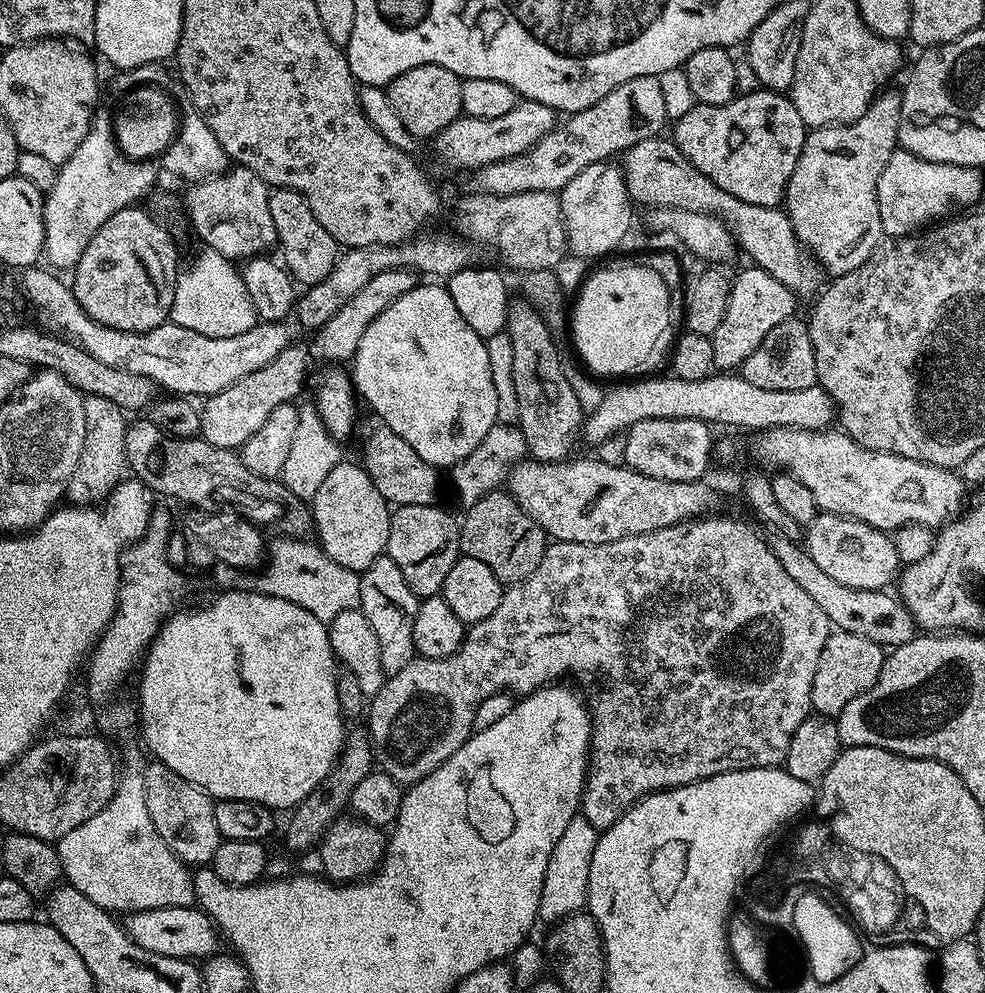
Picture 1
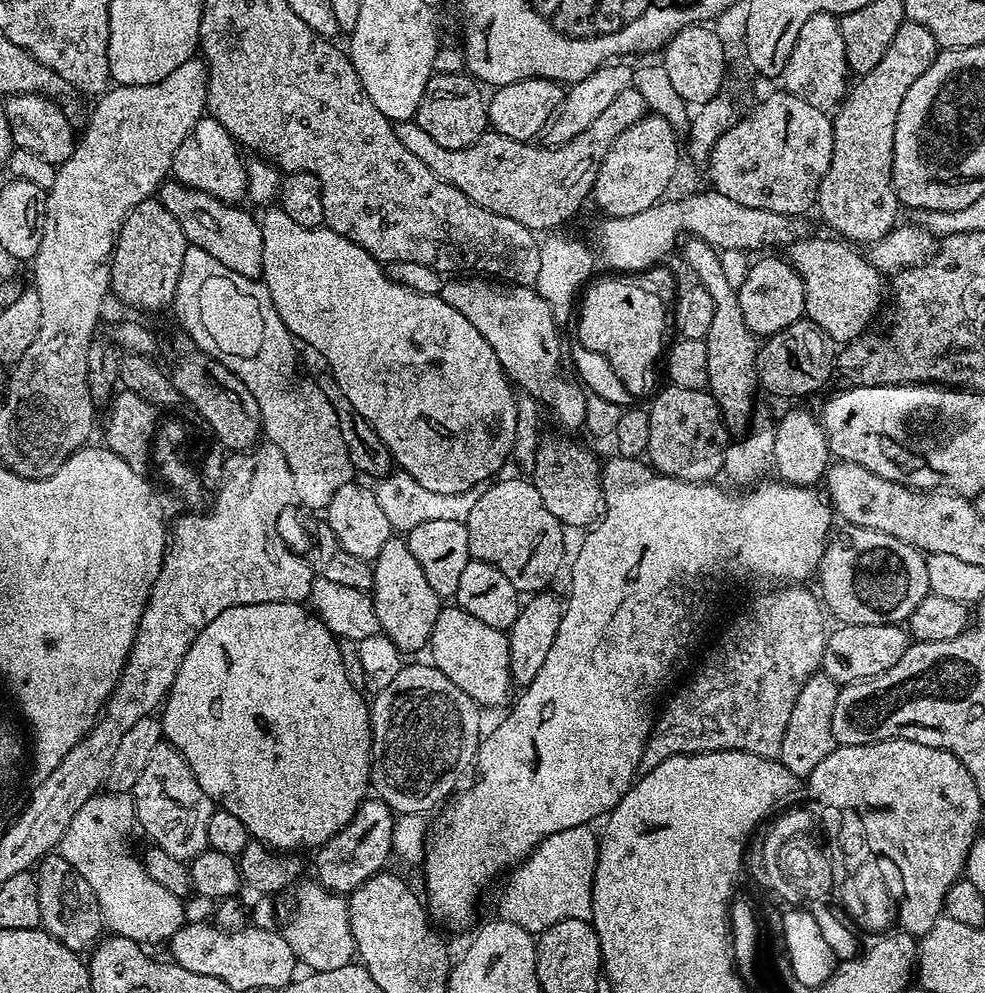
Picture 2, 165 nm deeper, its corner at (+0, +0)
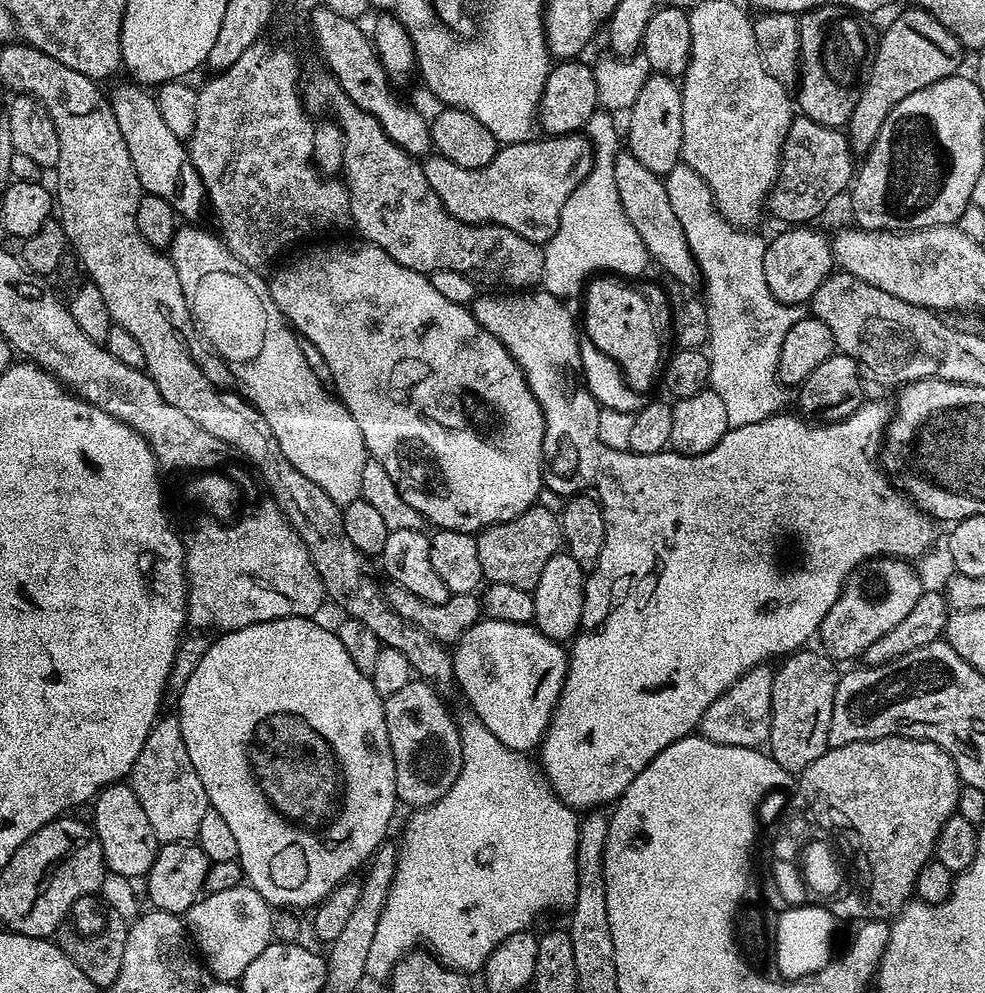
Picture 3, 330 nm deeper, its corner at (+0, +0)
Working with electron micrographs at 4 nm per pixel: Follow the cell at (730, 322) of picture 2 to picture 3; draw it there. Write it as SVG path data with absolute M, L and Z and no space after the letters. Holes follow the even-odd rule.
M620 150L614 158L614 186L618 186L622 210L630 218L634 230L638 230L638 238L642 238L644 248L654 264L662 271L669 272L667 275L671 279L681 280L689 286L695 285L695 280L701 279L700 266L690 250L682 222L678 222L678 214L674 214L668 186L661 173L646 170L646 166L642 166L632 152Z

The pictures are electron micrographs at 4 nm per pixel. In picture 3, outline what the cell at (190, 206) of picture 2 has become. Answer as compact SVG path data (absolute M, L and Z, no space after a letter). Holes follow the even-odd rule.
M135 82L127 83L118 85L110 92L110 99L114 118L118 121L118 130L122 130L126 150L130 150L130 162L134 162L134 174L138 174L141 189L149 196L170 202L181 221L199 221L196 219L200 211L206 208L206 193L202 178L188 156L185 141L179 140L166 127L166 121L162 119L156 105L155 95L147 87Z

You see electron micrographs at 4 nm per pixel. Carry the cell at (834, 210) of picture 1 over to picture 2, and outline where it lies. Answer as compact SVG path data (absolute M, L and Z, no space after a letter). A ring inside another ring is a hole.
M905 19L904 24L898 26L898 34L894 34L894 42L886 46L886 54L882 54L878 66L859 77L835 109L832 121L834 150L814 208L820 211L821 218L830 227L841 232L837 233L845 241L879 240L897 227L898 201L892 189L894 126L898 122L898 110L902 110L906 90L910 90L910 86L926 74L937 51L934 34L930 34L926 26L918 26L918 22Z

